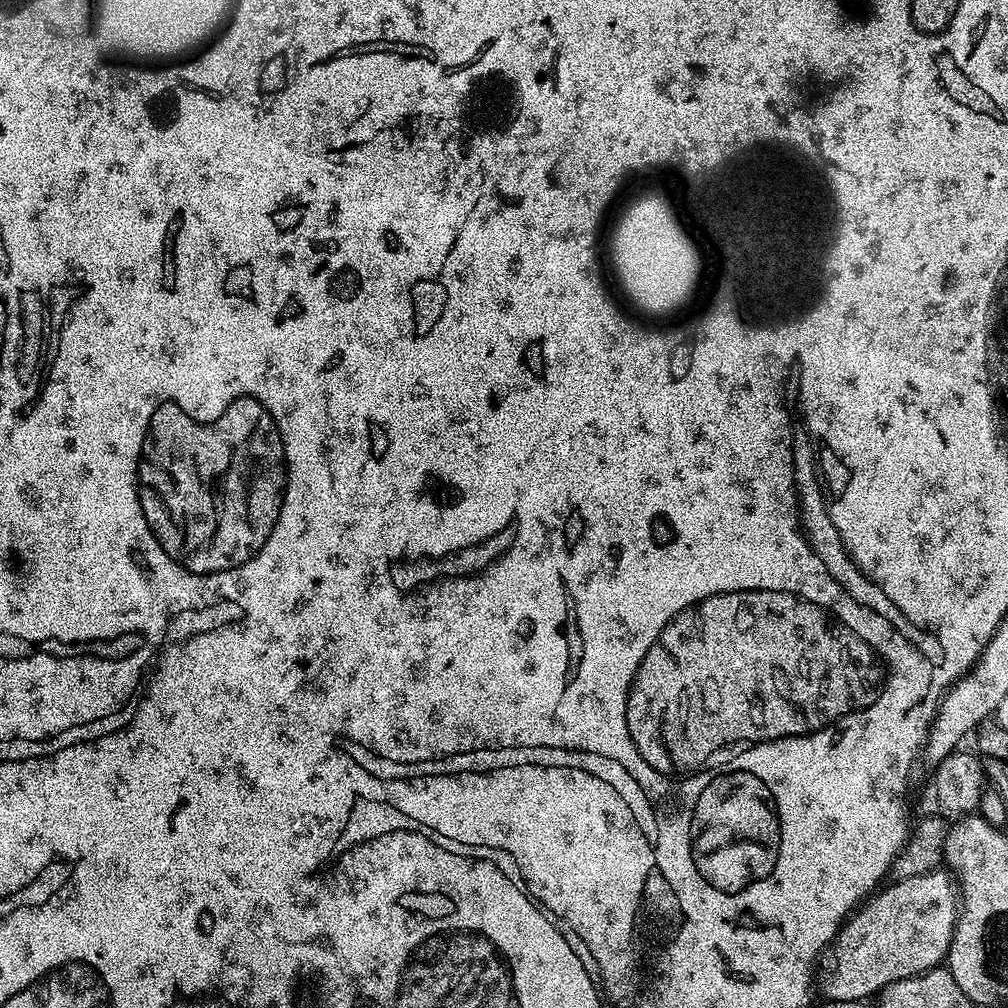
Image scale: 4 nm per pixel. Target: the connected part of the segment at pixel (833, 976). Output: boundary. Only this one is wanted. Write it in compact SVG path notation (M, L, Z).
M948 870L892 880L887 886L881 887L875 894L869 895L844 921L839 934L827 949L826 959L822 964L824 977L821 980L819 977L818 980L819 991L820 988L824 991L823 999L867 1001L870 996L875 997L886 986L902 978L910 978L941 967L948 954L956 925L956 914L959 911L958 888L951 871Z

